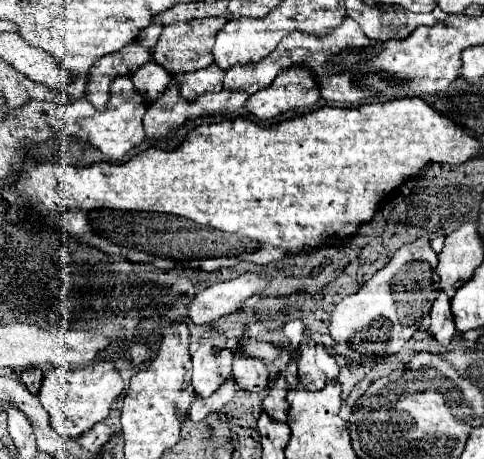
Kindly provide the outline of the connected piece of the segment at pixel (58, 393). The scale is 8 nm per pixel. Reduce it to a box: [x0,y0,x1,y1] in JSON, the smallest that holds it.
[38,327,126,439]

